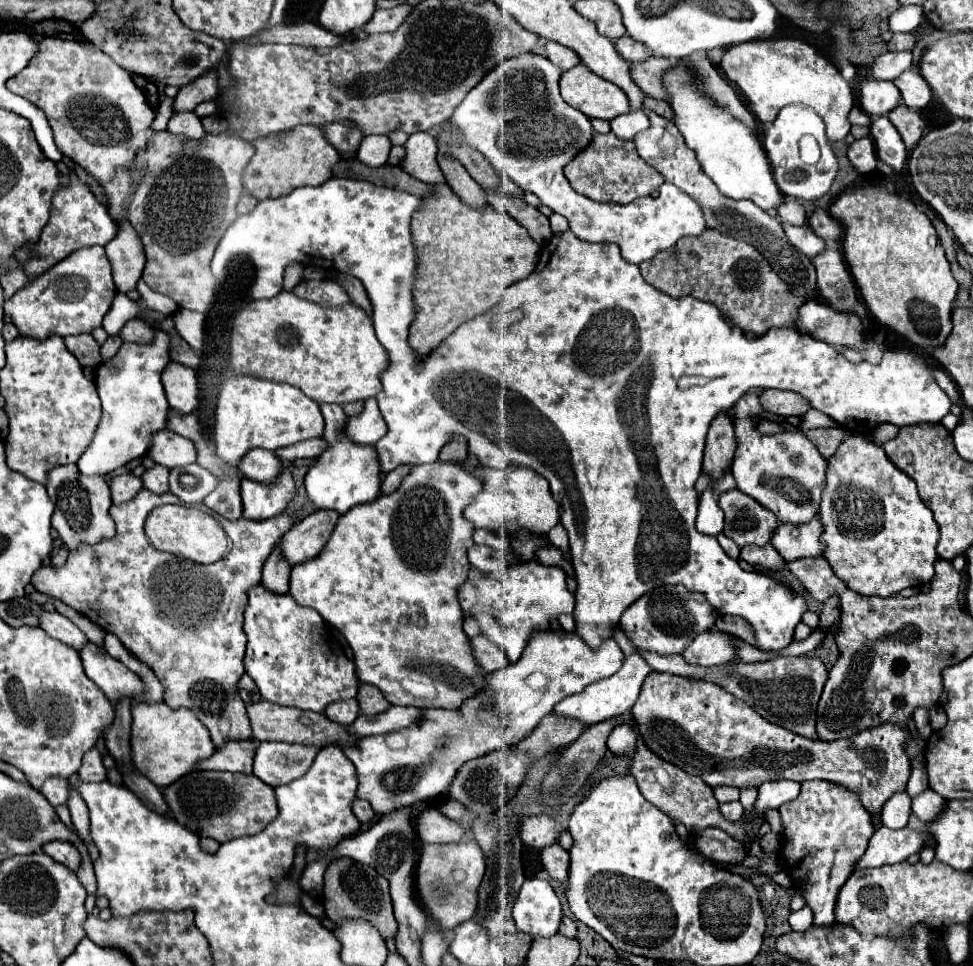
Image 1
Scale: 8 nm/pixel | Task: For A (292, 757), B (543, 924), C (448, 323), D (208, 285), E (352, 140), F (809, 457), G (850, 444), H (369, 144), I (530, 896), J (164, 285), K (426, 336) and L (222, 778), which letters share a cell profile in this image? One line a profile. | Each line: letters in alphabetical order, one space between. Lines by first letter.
A
B I
C K
D J
E
F
G
H
L

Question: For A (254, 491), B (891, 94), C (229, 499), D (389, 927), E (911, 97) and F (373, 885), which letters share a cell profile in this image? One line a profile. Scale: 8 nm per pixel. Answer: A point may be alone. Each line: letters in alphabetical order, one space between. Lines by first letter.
A
B
C
D F
E

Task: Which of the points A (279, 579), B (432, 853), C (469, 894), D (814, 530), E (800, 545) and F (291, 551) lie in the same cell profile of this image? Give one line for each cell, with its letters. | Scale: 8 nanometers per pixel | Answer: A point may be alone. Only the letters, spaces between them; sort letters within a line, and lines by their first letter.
A
B C
D E
F

